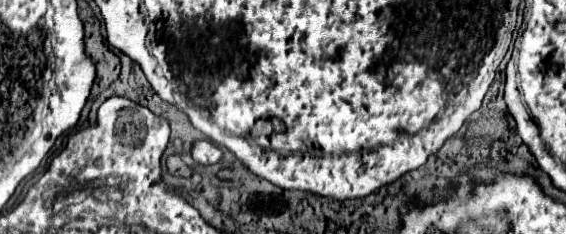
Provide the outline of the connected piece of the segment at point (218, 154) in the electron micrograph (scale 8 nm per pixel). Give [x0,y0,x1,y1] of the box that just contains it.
[192,139,222,165]

